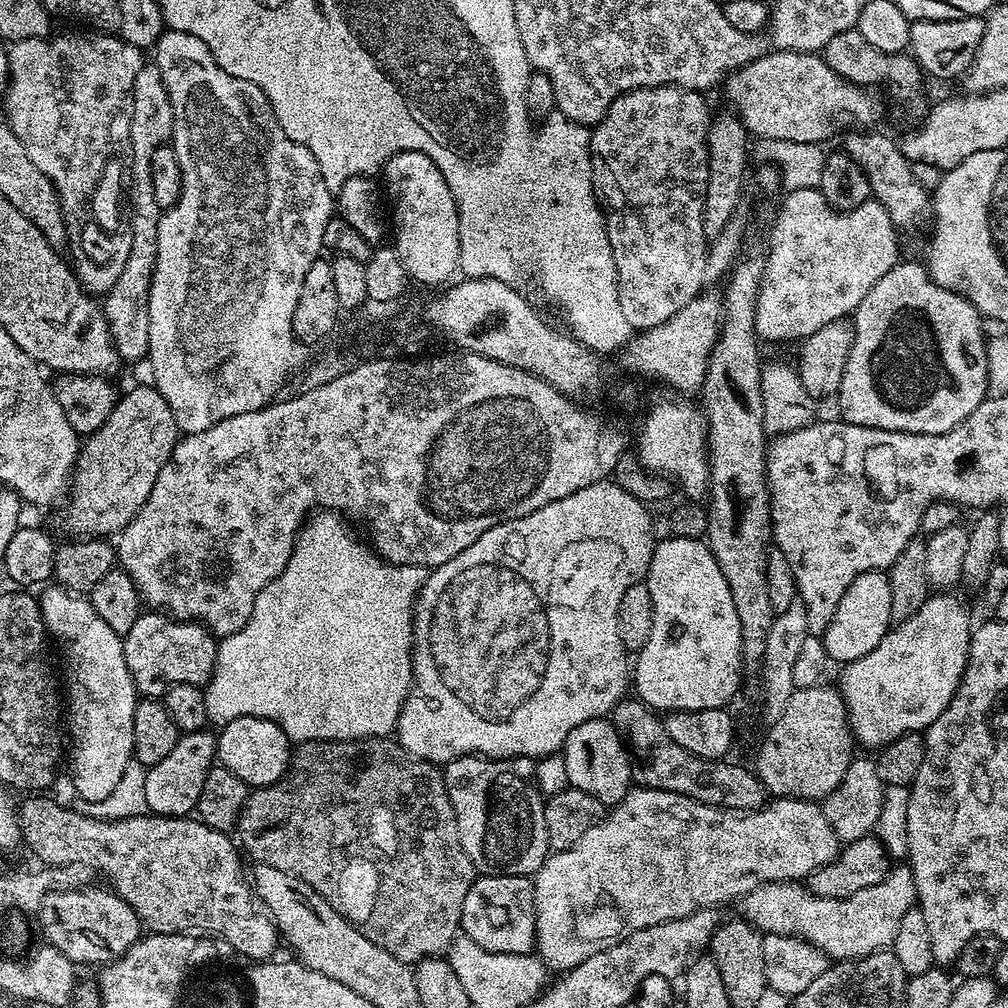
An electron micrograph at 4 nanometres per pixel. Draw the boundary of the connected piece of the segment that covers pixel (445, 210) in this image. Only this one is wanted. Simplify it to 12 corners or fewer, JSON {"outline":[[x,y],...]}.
{"outline":[[427,156],[384,163],[394,247],[409,281],[460,267],[456,198]]}

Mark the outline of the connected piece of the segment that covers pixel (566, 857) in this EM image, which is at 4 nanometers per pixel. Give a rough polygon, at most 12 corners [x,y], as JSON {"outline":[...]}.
{"outline":[[633,787],[536,871],[571,972],[646,926],[803,881],[824,809]]}

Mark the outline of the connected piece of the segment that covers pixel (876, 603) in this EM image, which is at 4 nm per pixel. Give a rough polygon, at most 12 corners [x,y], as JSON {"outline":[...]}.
{"outline":[[863,572],[823,634],[829,661],[870,654],[892,624],[890,582]]}

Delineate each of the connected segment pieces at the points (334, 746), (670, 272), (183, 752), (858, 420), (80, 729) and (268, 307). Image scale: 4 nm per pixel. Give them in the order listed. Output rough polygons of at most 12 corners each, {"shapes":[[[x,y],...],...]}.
{"shapes":[[[297,743],[234,832],[409,966],[478,876],[443,771]],[[639,88],[591,129],[618,303],[705,291],[699,92]],[[183,733],[148,768],[153,816],[195,813],[216,736]],[[898,262],[851,317],[847,423],[954,430],[989,395],[980,312]],[[38,599],[64,655],[72,784],[102,802],[134,758],[124,641],[91,599]],[[166,30],[182,194],[148,291],[187,434],[281,395],[334,193]]]}

